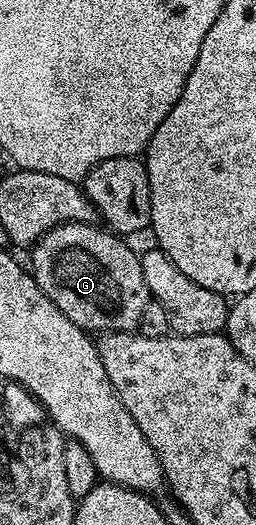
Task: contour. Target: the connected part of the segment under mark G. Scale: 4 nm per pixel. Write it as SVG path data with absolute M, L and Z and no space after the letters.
M64 222L43 234L31 247L31 276L49 300L83 330L135 331L150 295L142 277L140 254L124 242L127 241L121 235L103 225Z

